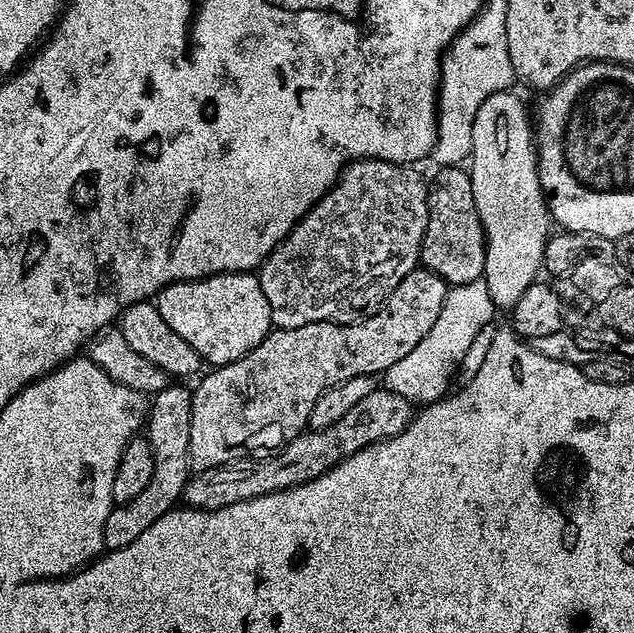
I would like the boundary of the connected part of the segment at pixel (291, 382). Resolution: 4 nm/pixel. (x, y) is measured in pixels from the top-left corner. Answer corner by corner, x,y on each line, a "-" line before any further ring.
418,266
407,274
407,278
403,278
403,282
399,282
399,286
395,286
395,290
386,298
384,305
374,316
369,316
365,320
358,320
355,324
334,324
331,320
324,320
323,322
311,322
307,326
299,326
298,328
278,328
270,331
269,335
263,338
263,342
259,342
259,346
255,346
255,350
251,350
243,358
239,358
230,364
222,364
214,367
212,370
209,370
209,373
206,371
196,381
196,383
198,382
197,388
194,387
192,389
191,442
189,443
190,469
196,470
197,472
205,472
209,468
221,468
224,464
231,464
234,460
253,458
258,454
272,454
284,448
285,445
290,444
296,436
306,431
307,425
309,424
309,415
315,406
315,402
319,402
319,398
331,386
335,386
347,378
384,374
389,367
395,365
395,362
406,357
411,350
414,350
415,346
418,346
419,342
422,342
427,332
435,325
435,320
439,316
439,312
443,310
446,291
446,282
443,278
439,278
439,274
429,271
424,266

